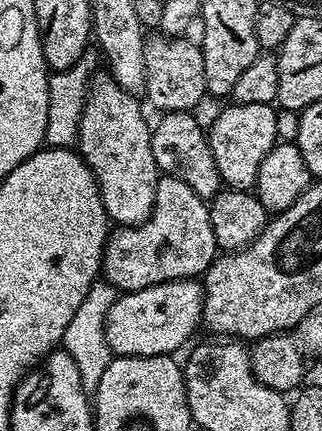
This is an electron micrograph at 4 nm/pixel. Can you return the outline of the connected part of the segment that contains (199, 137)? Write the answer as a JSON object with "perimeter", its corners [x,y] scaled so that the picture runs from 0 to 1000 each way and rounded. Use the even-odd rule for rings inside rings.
{"perimeter":[[[525,255],[494,267],[497,285],[469,295],[478,381],[500,406],[565,418],[565,427],[590,427],[590,436],[602,436],[618,459],[655,464],[683,448],[689,425],[637,295],[621,295],[609,269],[578,255]]]}

